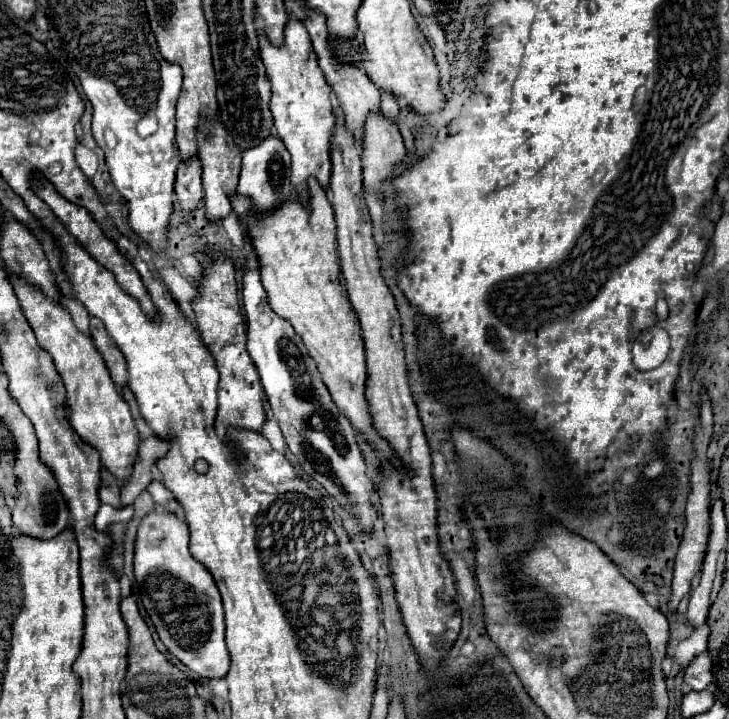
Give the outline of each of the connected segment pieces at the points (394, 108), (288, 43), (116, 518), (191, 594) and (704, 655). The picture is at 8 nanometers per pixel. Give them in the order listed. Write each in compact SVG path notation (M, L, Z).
M381 92L381 112L391 118L393 122L397 122L397 114L399 114L399 104L395 100L395 96L389 96L389 92Z
M289 14L283 44L275 46L269 42L265 32L259 32L261 60L271 82L271 114L279 138L285 142L291 154L291 184L295 186L301 200L307 200L307 178L315 176L325 188L331 176L329 142L335 128L335 116L331 106L331 88L317 64L309 34L297 16Z
M101 504L99 512L97 512L97 516L95 516L95 524L93 524L93 526L95 526L97 530L105 530L109 524L115 524L115 522L127 524L131 516L133 516L133 506L127 506L127 508L117 510L117 508L111 508L111 506L107 506L107 504Z
M167 510L145 514L135 538L133 572L141 588L141 602L165 648L191 672L203 678L225 678L229 652L225 646L221 594L211 572L189 552L187 522Z
M705 650L701 652L685 670L685 682L691 686L691 690L705 690L707 684L713 680L713 660L711 654Z

